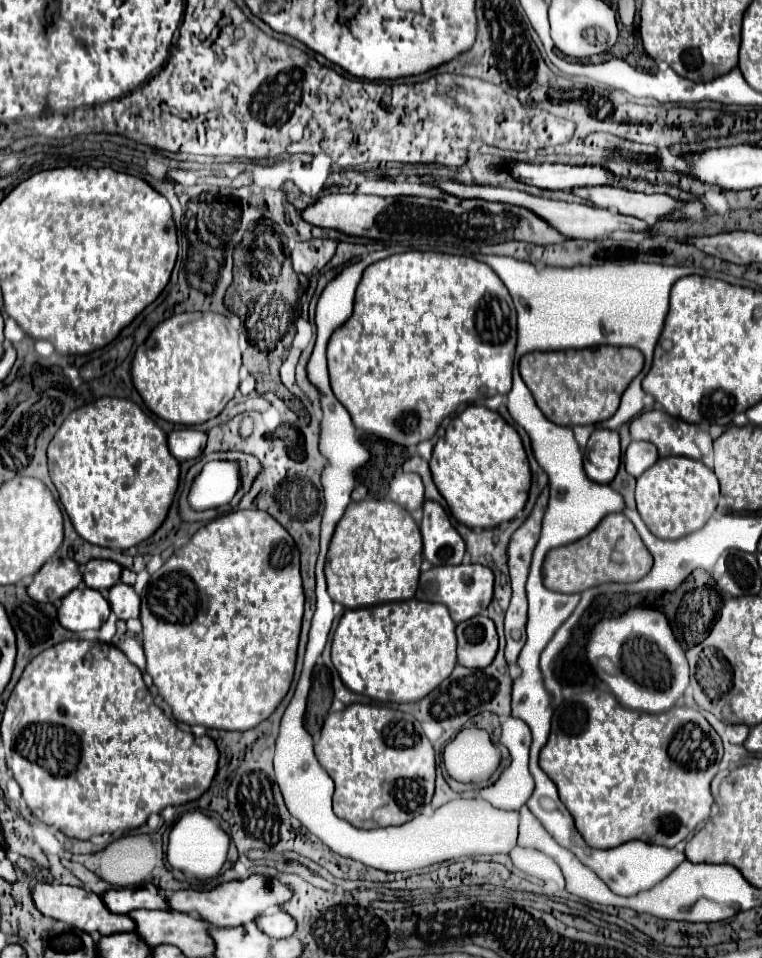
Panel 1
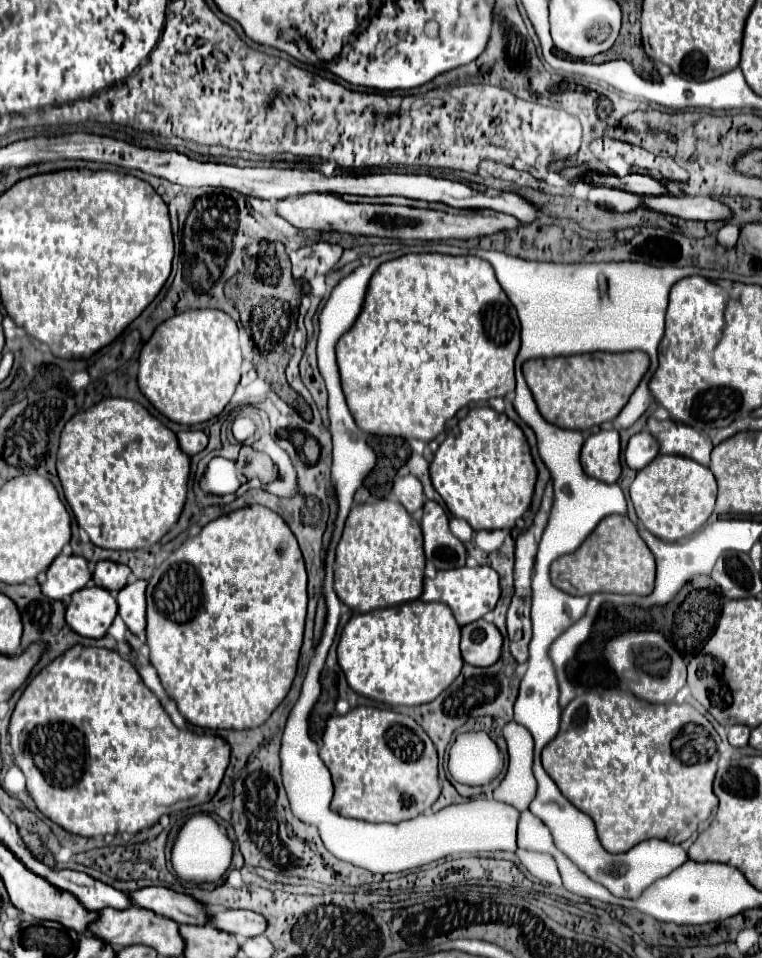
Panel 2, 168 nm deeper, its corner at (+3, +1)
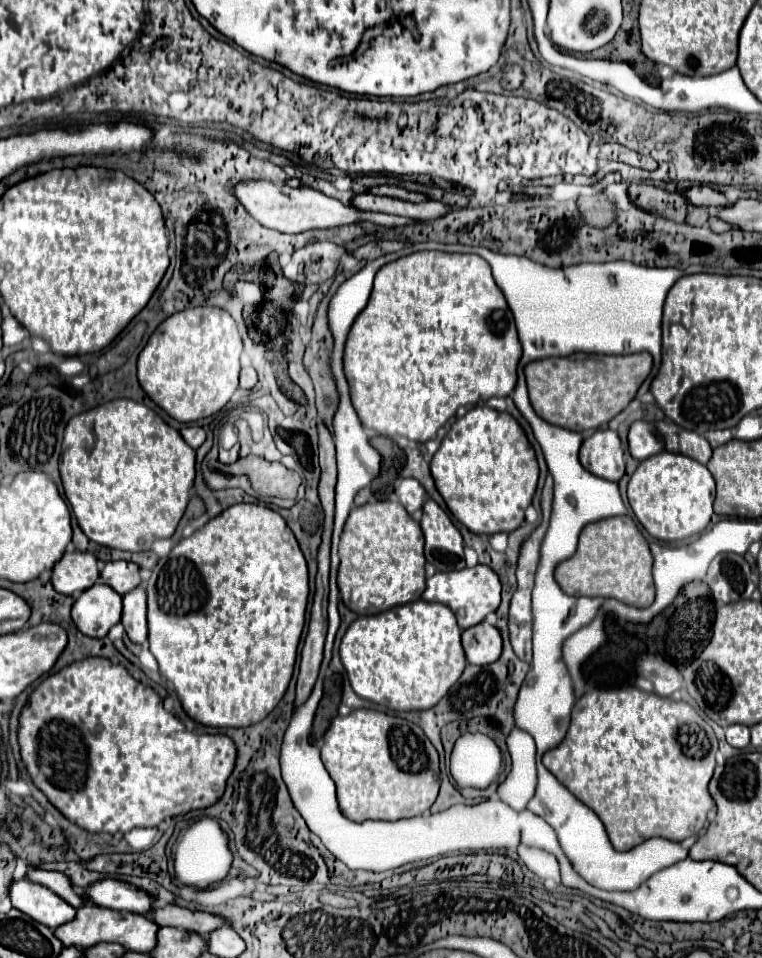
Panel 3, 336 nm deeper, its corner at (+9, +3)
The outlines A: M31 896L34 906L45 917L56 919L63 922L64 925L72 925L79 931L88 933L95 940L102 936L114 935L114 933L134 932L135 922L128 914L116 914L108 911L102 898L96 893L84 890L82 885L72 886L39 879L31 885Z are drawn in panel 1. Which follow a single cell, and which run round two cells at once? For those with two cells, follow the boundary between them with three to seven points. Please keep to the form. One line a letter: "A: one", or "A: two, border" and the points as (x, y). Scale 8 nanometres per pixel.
A: one

